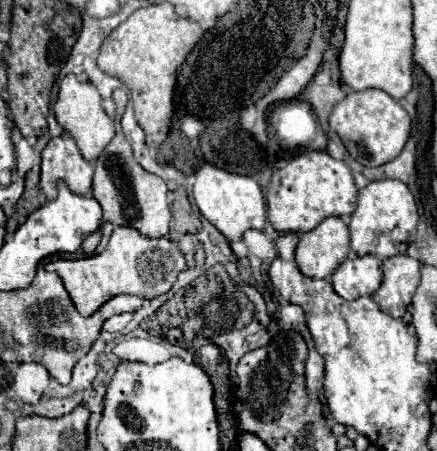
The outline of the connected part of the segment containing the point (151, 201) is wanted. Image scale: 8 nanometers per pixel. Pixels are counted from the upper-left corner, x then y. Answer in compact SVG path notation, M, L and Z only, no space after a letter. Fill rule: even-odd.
M115 89L113 91L113 101L117 103L117 117L115 117L115 125L117 125L117 133L111 139L111 143L105 147L105 151L99 155L97 165L95 165L95 179L93 179L93 197L99 201L101 209L103 209L103 221L111 221L113 225L125 225L125 227L133 227L137 229L141 235L145 237L165 237L169 235L169 223L173 221L173 201L175 201L175 191L179 189L178 185L169 187L171 197L171 211L169 211L169 203L167 203L167 185L161 177L147 173L135 159L133 159L133 151L131 145L127 143L121 127L119 127L119 119L125 111L127 105L127 93L123 89Z

